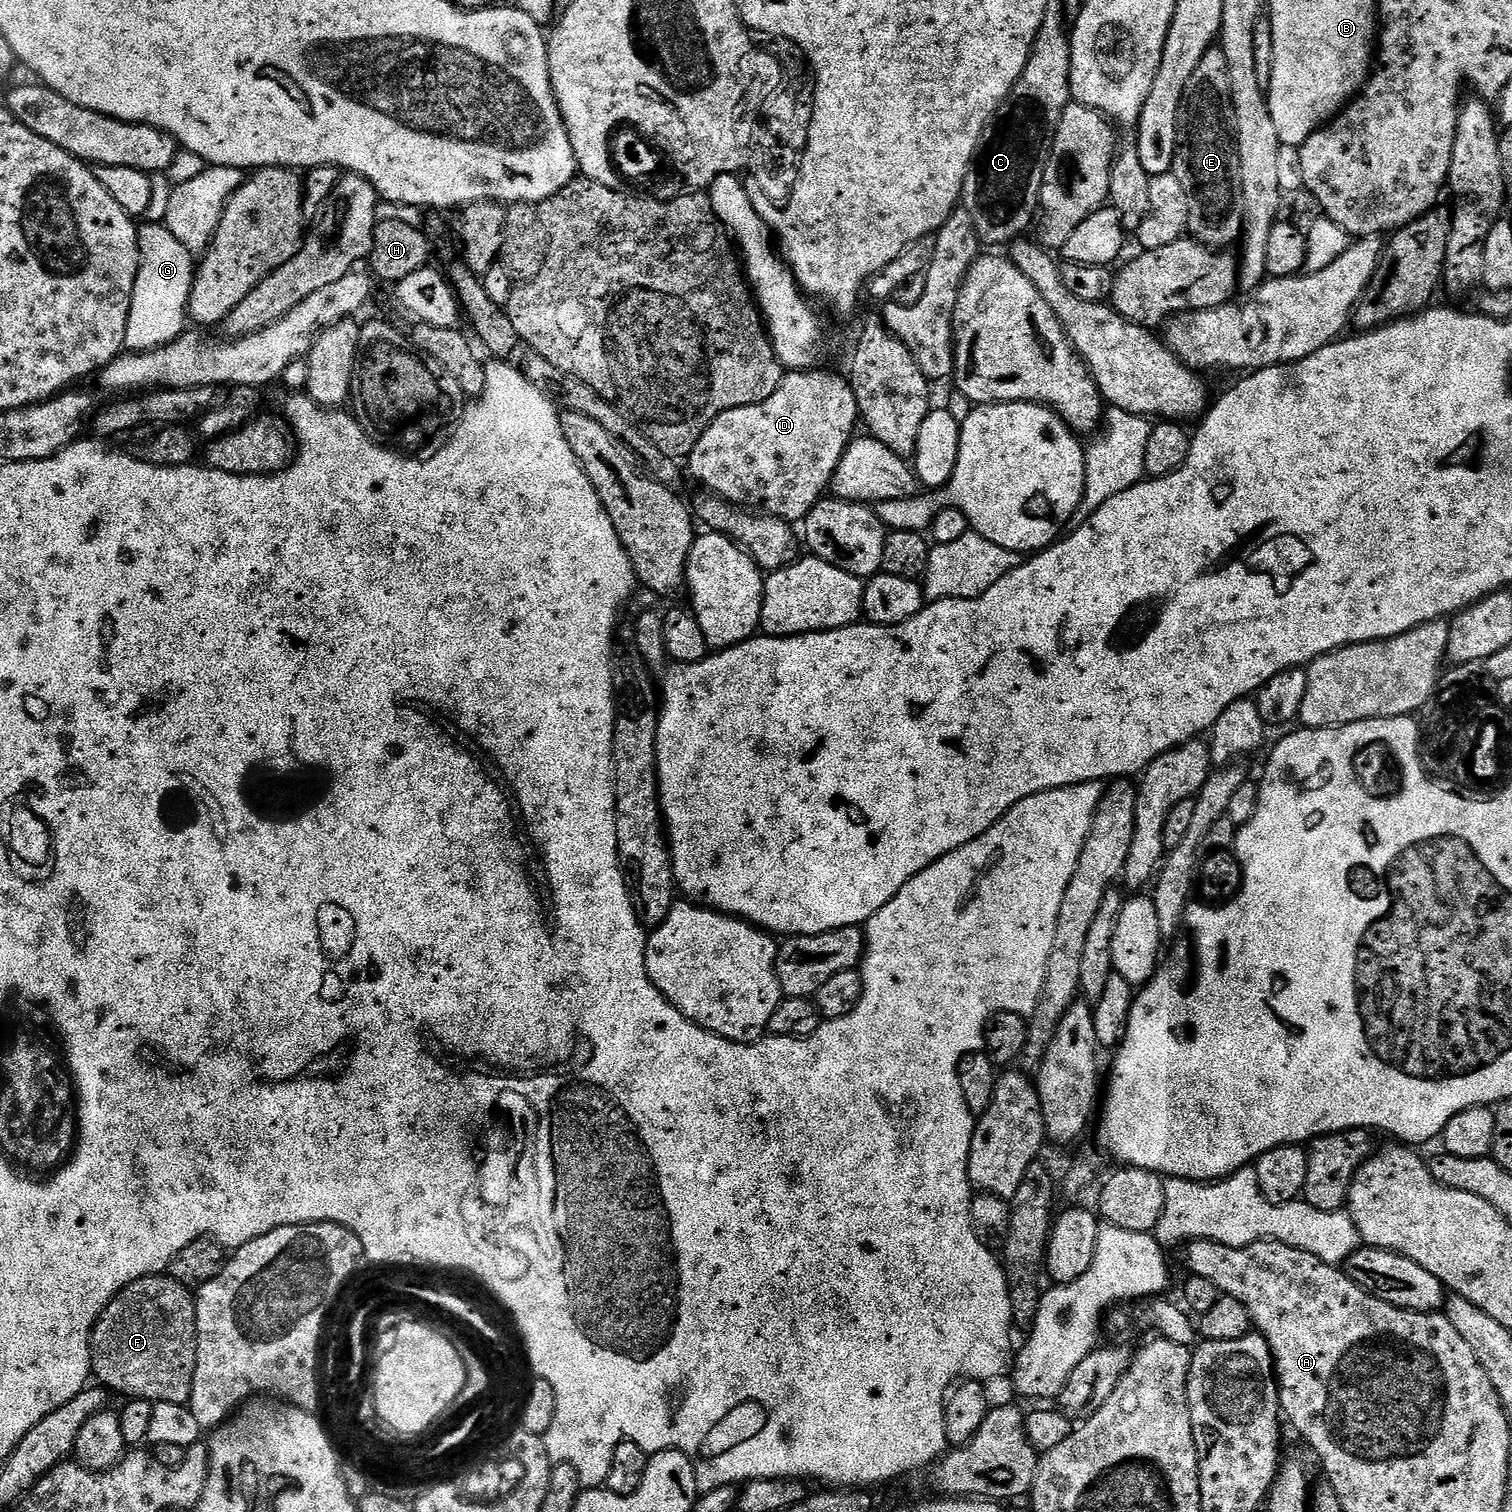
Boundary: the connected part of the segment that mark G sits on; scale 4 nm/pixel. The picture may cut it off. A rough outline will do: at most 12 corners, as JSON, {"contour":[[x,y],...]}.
{"contour":[[141,223],[124,346],[184,335],[198,264],[163,223]]}

